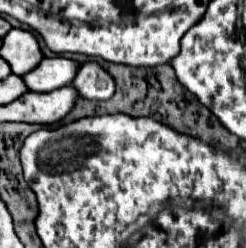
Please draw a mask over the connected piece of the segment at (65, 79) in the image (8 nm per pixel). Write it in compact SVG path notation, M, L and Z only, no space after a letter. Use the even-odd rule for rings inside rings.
M50 57L42 59L42 63L26 73L22 79L30 87L30 91L48 93L54 89L60 89L64 85L70 85L80 69L80 63L66 57Z

